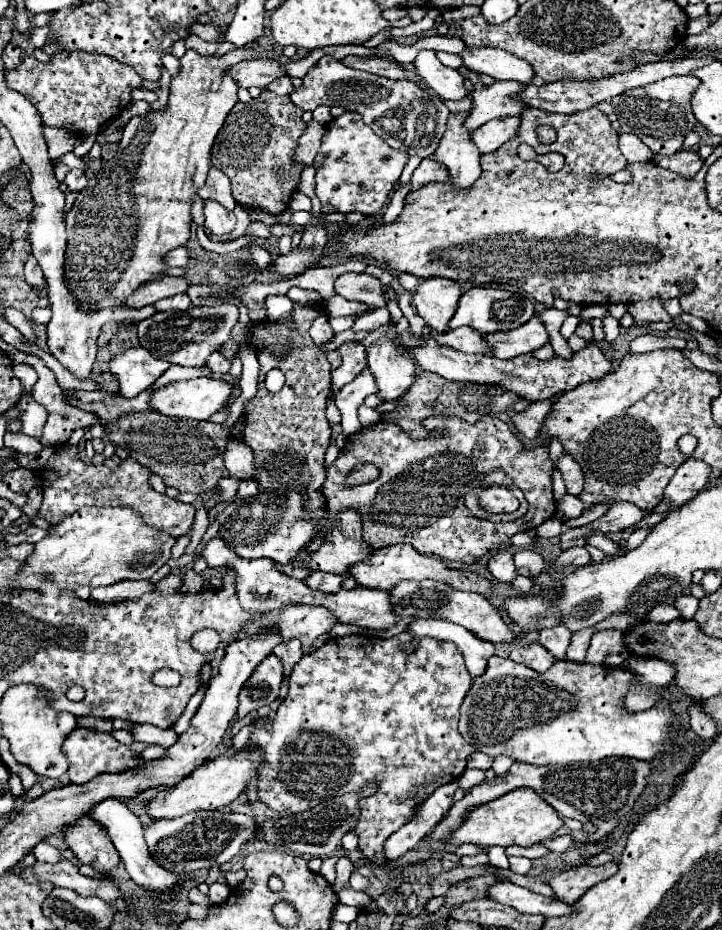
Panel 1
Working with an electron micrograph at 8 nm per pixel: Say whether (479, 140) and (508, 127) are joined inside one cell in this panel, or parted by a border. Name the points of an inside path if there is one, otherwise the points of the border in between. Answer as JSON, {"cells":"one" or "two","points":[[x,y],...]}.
{"cells":"one","points":[[504,135]]}

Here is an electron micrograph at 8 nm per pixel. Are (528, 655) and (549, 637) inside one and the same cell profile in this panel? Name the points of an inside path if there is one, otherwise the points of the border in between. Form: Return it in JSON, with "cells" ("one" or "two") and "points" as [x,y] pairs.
{"cells":"two","points":[[538,641],[546,650],[550,651],[550,654],[552,654],[552,656],[557,661]]}

